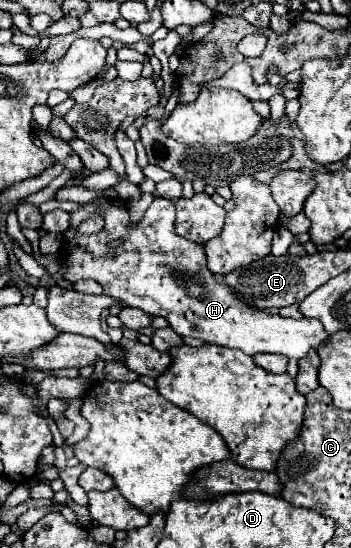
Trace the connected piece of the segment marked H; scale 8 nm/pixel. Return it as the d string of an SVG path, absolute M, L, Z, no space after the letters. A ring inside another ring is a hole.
M155 197L143 219L135 225L135 229L129 229L129 213L127 207L121 199L111 201L103 207L101 215L105 217L105 229L95 233L95 235L77 235L75 227L87 219L95 207L81 205L77 211L71 213L71 227L63 235L63 249L65 249L65 263L67 263L67 273L65 279L75 283L81 279L93 279L103 287L103 293L115 299L121 299L129 307L139 307L149 315L159 315L169 321L169 325L183 337L195 337L205 343L221 345L221 347L231 347L231 349L241 349L247 355L257 355L257 353L279 353L285 357L293 359L303 359L309 355L309 351L317 351L321 345L329 341L329 333L323 329L323 325L317 319L291 319L291 317L281 317L281 315L271 315L261 309L251 309L245 303L241 303L227 285L217 283L215 275L207 269L205 265L205 251L197 243L191 243L187 239L181 239L175 233L175 205L169 199ZM113 239L125 239L121 247L109 249L107 243Z

